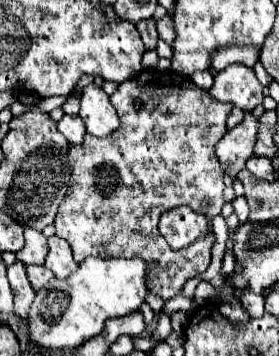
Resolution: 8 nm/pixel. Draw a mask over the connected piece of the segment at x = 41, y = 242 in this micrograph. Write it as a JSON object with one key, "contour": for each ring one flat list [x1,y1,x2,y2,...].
{"contour":[[26,227,26,229,24,229,24,239,26,239,26,245,24,245,24,249,20,249,20,251,16,253,16,257,18,257,20,261,24,261,26,265,30,265,30,263,42,265,46,253,48,253,48,241,46,241,44,233]]}

